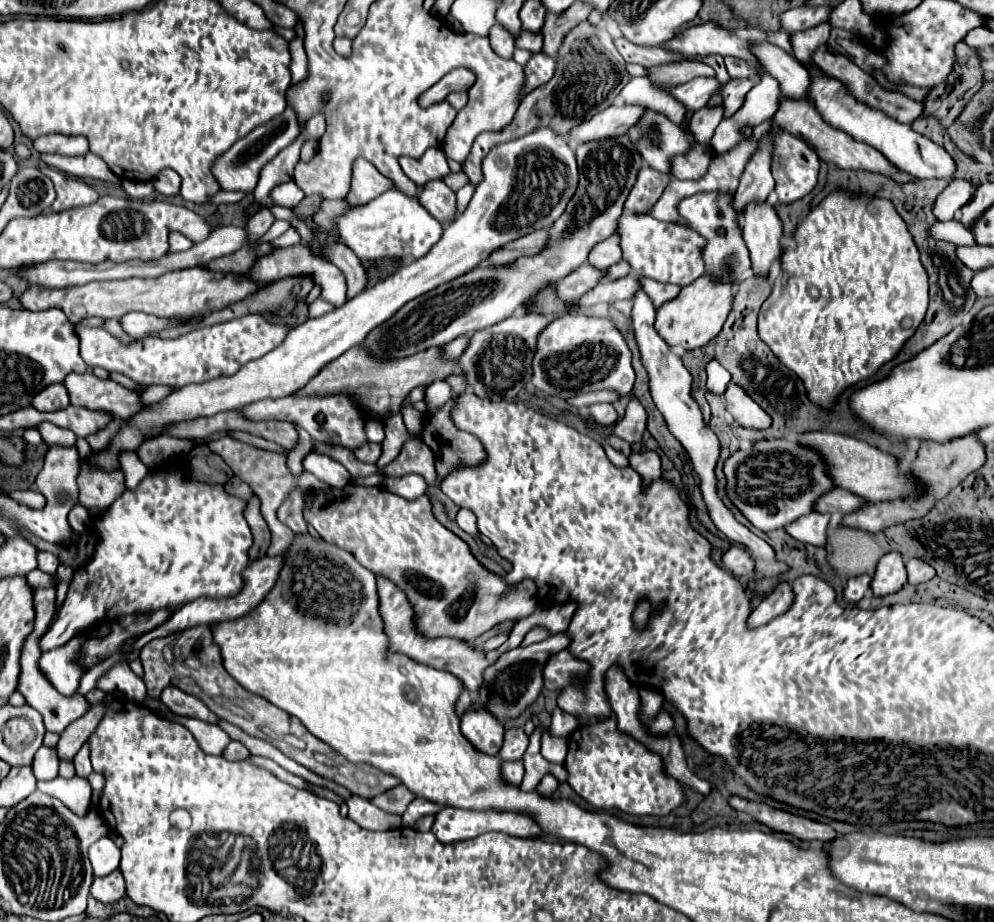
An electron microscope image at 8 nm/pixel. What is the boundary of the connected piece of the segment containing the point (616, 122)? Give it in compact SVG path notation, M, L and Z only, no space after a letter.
M609 105L607 109L595 113L591 119L585 119L575 125L567 135L567 141L571 147L575 147L591 141L619 137L627 131L627 127L637 123L641 111L641 105Z

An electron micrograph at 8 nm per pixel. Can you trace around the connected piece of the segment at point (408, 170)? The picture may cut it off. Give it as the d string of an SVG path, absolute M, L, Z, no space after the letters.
M429 149L421 159L399 157L399 165L403 173L419 187L433 179L443 179L449 173L449 167L441 149Z

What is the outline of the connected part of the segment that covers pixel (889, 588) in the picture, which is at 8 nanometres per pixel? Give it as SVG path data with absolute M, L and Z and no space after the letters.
M889 551L885 553L875 569L873 581L871 581L871 593L873 595L889 595L893 591L899 591L907 583L905 563L901 559L901 553Z

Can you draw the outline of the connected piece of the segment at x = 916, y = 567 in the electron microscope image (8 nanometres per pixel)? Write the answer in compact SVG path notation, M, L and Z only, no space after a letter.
M909 559L907 561L907 573L909 573L909 583L913 583L913 585L929 581L935 577L935 569L923 559Z

